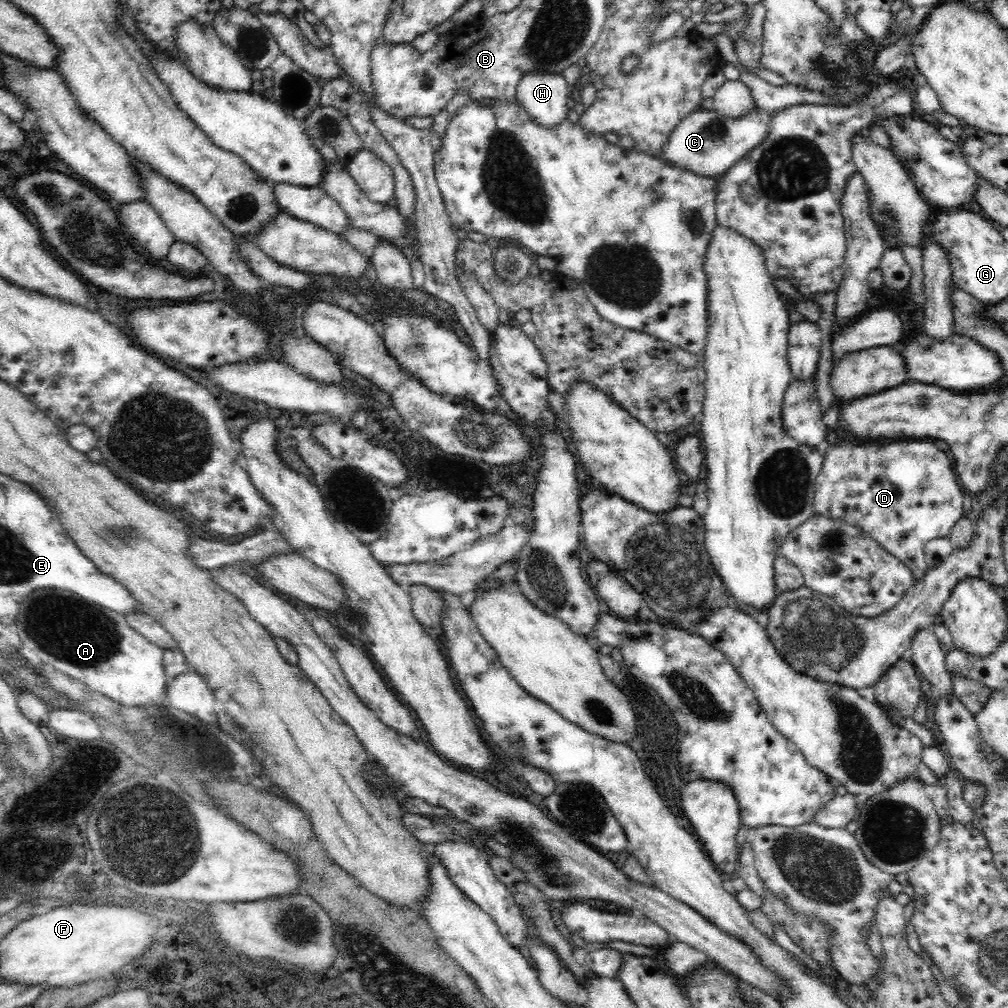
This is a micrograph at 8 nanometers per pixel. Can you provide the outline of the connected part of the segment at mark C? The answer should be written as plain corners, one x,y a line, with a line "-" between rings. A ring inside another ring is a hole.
756,108
741,118
726,118
714,111
697,110
686,116
670,133
668,144
662,152
664,162
702,176
723,174
768,138
774,116
774,112

